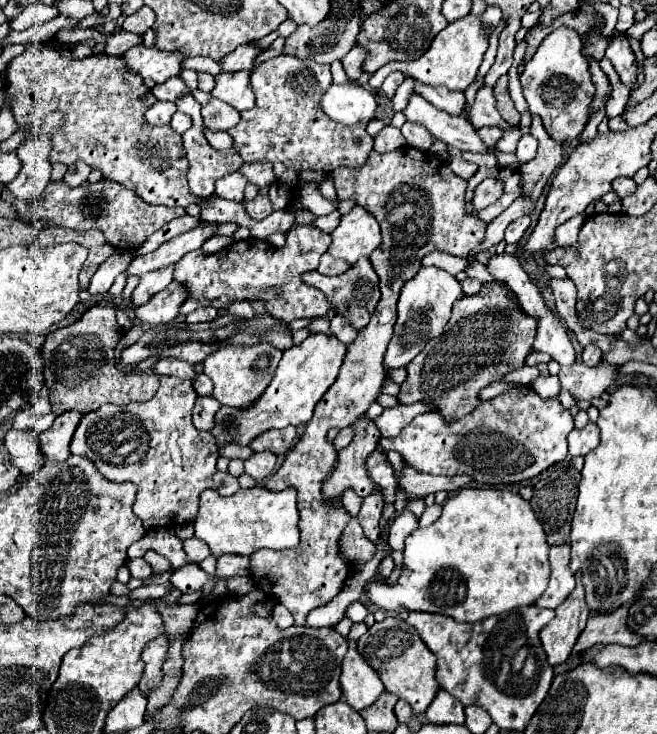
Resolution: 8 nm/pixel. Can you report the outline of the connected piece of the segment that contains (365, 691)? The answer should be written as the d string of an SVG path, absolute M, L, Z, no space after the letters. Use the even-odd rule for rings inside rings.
M349 641L349 651L341 663L341 693L345 695L347 703L361 711L373 705L379 695L383 693L383 683L379 675L365 663L363 655L357 651L357 641Z

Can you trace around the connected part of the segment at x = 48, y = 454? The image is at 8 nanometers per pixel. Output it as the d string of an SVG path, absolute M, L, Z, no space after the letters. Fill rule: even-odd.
M69 411L65 415L59 415L51 429L37 435L39 451L41 451L41 455L45 459L49 459L49 461L65 461L71 455L69 453L71 437L73 437L81 417L83 415L77 413L77 411Z

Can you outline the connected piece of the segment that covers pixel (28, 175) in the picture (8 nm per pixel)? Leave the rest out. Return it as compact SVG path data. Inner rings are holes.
M53 113L45 117L45 123L41 125L39 139L29 139L23 145L19 145L17 155L23 163L19 175L7 183L7 189L13 197L33 201L41 197L41 191L49 185L51 177L51 163L49 163L49 151L51 151L51 135L59 129L63 121L61 113Z

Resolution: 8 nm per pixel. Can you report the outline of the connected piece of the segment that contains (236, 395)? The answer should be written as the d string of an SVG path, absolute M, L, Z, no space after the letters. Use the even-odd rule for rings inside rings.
M259 343L251 347L225 345L203 359L203 373L213 381L215 385L213 397L221 405L251 407L263 395L265 387L271 383L271 373L275 371L279 359L281 359L281 351L277 351L269 343Z

